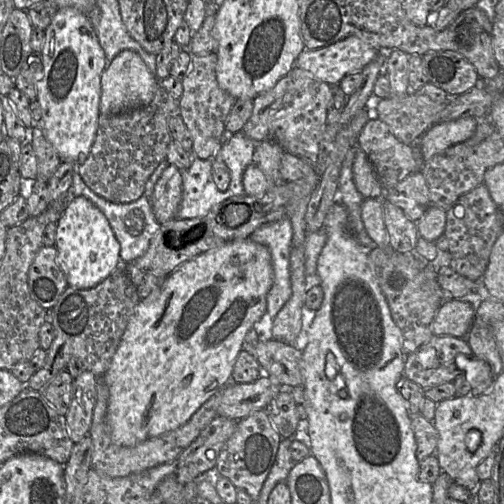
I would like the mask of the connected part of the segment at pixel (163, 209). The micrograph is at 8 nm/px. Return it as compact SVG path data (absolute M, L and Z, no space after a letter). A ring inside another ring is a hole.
M170 164L157 180L150 197L152 212L159 224L176 218L182 200L181 171Z

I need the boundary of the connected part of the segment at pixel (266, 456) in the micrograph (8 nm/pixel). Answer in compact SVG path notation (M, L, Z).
M258 410L237 422L233 435L218 455L217 474L228 478L237 489L245 490L252 501L260 495L262 486L276 460L282 437L274 427L267 411Z

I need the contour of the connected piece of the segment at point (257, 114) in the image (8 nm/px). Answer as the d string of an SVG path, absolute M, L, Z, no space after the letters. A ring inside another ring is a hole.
M290 71L268 91L253 99L253 110L242 131L255 142L269 138L269 123L282 104L290 85Z

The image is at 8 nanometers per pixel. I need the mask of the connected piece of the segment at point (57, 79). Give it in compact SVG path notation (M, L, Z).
M75 7L59 8L44 32L45 40L40 52L42 72L37 82L37 101L42 118L34 126L42 128L62 162L79 166L87 159L95 140L100 116L101 75L108 61L88 15Z

